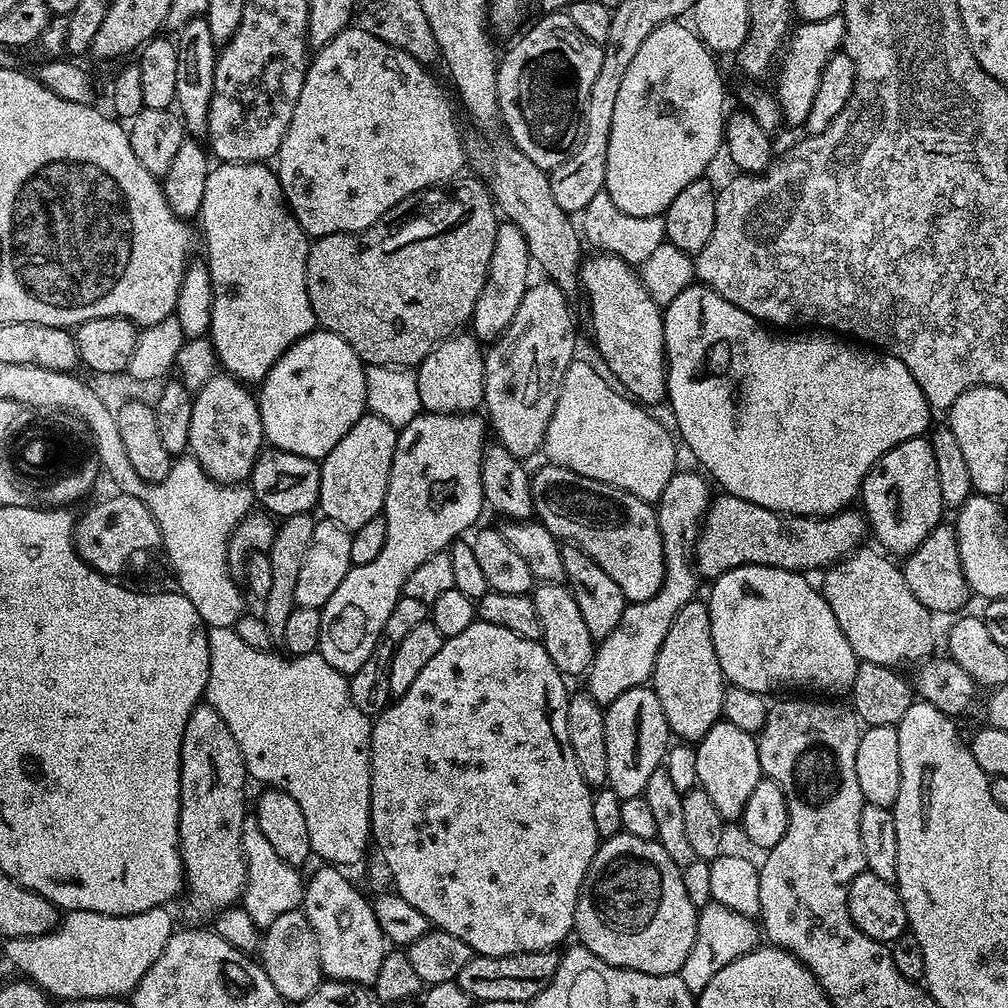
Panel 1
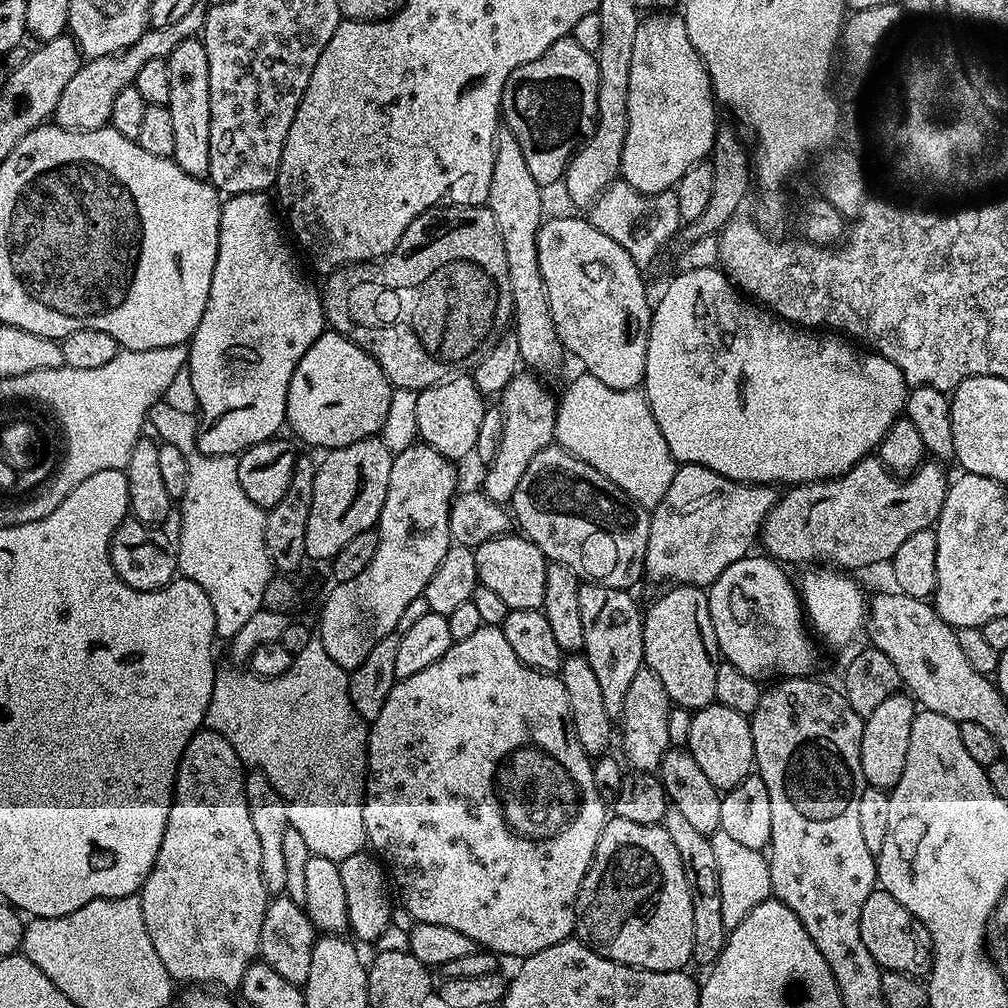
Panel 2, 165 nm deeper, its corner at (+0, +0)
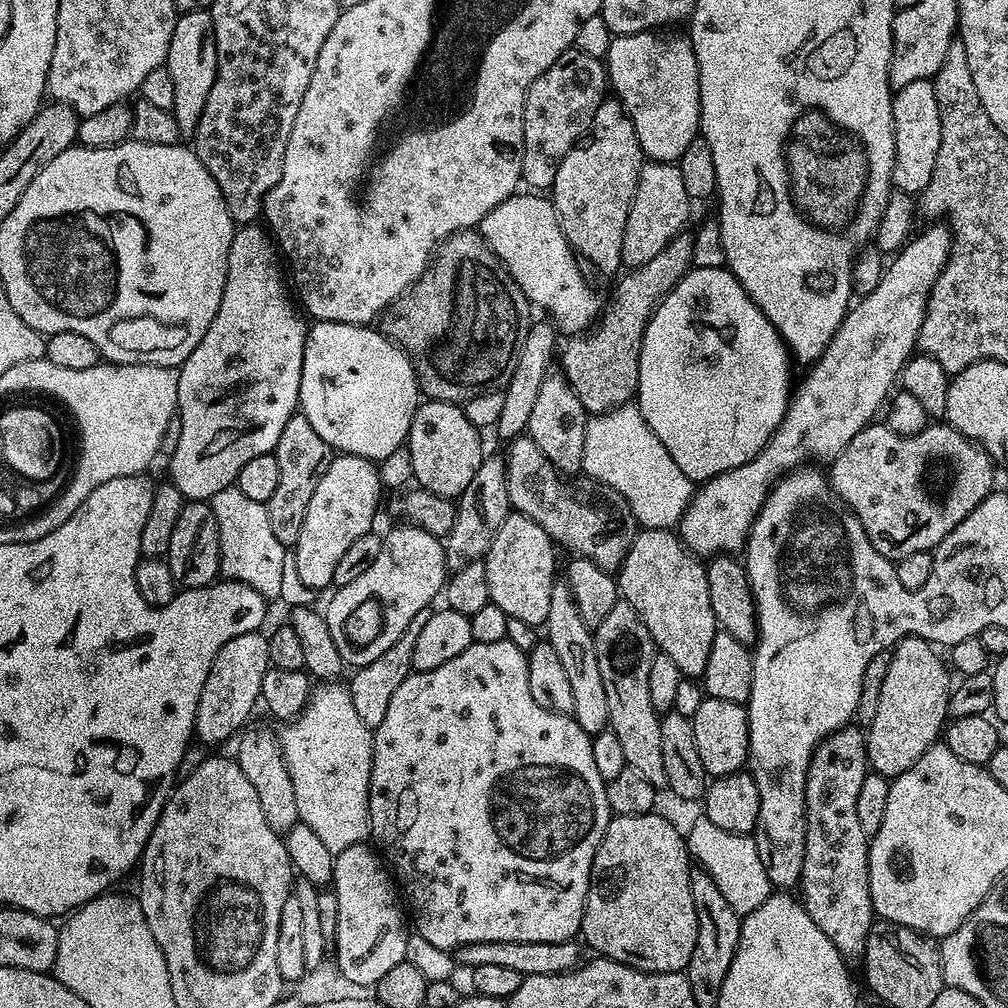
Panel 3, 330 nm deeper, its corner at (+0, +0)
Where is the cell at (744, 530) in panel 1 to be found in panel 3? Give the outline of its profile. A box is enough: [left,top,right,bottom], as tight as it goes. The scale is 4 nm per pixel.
[830,422,994,562]

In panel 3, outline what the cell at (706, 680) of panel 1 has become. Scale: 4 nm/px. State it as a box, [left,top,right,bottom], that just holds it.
[618,528,718,677]

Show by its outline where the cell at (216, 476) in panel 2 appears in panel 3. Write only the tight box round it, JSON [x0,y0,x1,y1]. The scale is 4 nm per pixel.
[210,485,286,600]

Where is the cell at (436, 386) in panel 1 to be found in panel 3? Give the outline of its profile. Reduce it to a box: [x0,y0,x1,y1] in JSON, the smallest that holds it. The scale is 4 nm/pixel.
[406,399,486,498]

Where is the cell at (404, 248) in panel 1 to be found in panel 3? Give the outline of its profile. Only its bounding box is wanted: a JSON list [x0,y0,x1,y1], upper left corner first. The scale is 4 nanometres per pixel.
[378,230,526,405]

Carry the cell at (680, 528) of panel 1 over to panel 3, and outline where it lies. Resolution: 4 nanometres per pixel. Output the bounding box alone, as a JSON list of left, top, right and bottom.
[678,223,952,558]

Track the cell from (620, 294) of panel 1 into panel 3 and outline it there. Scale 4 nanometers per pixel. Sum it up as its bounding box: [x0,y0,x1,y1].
[478,194,602,334]

